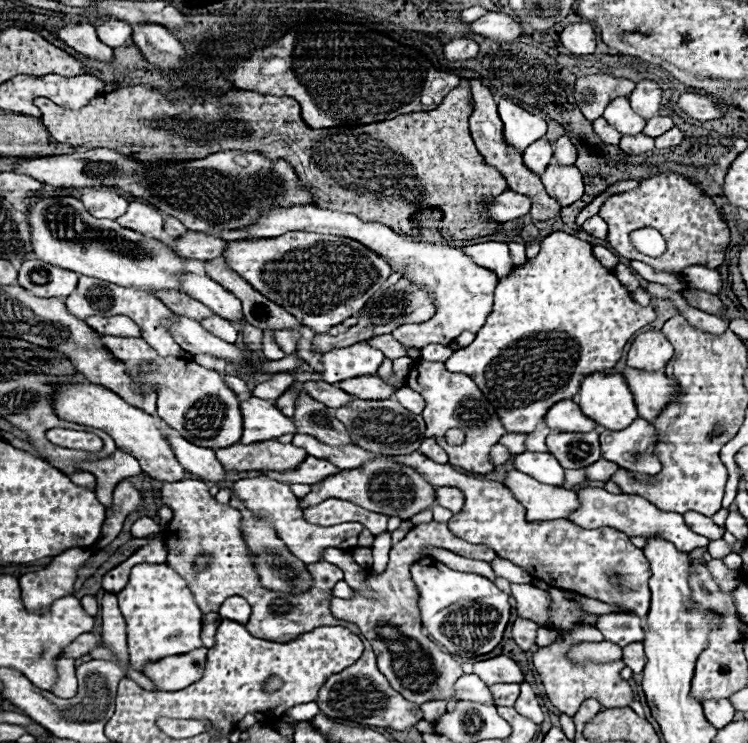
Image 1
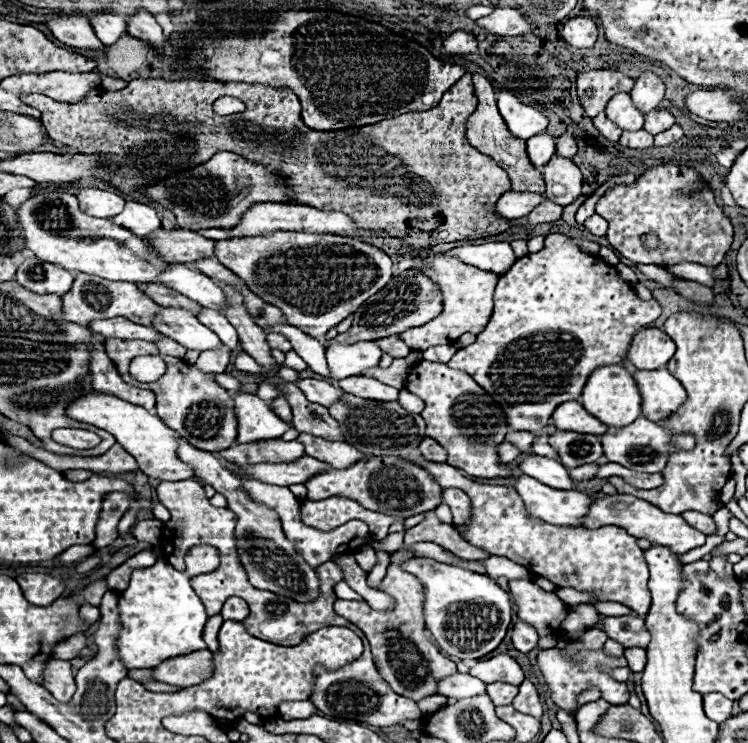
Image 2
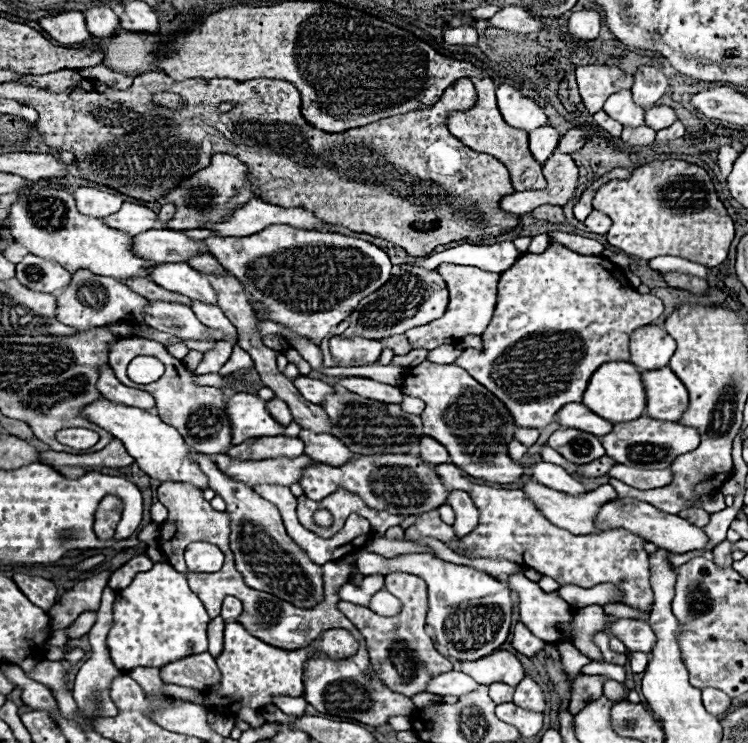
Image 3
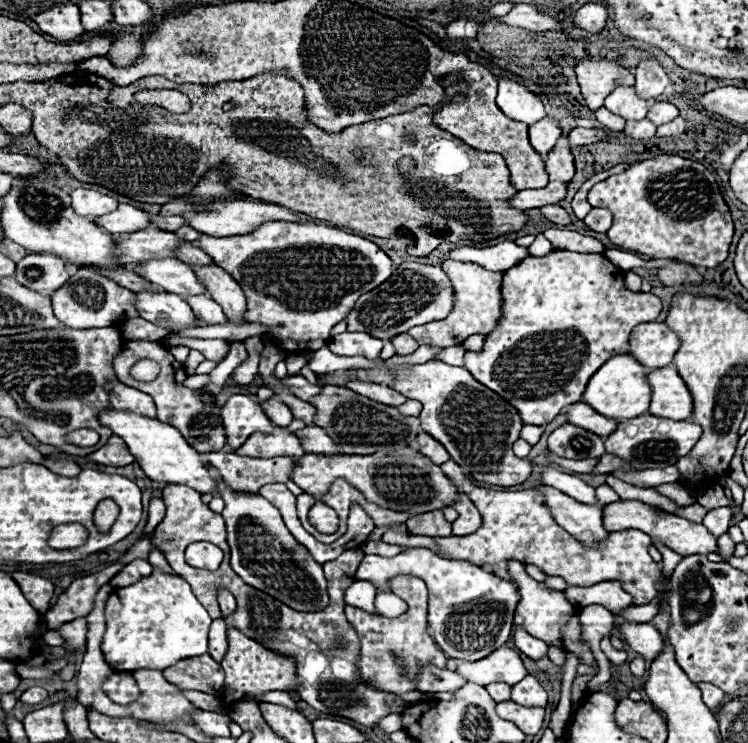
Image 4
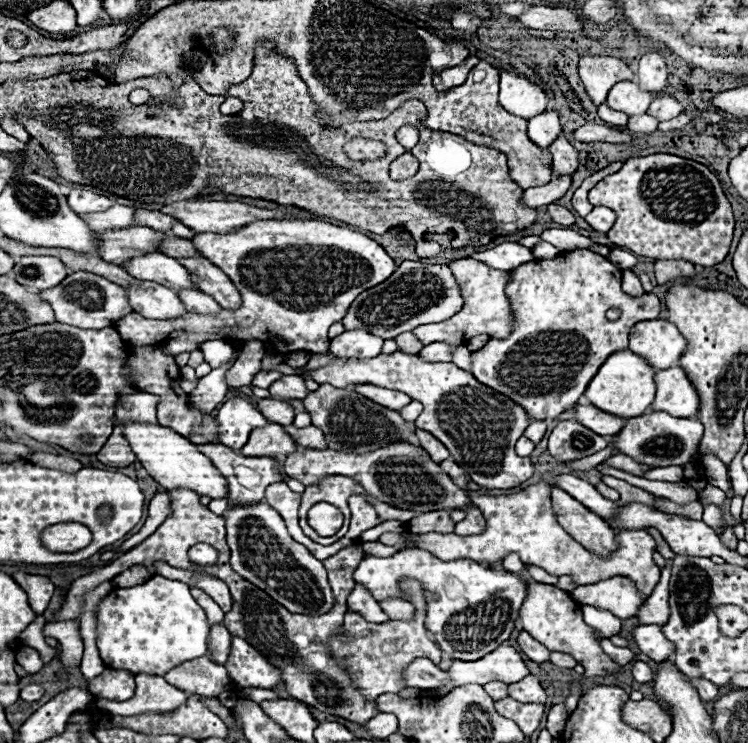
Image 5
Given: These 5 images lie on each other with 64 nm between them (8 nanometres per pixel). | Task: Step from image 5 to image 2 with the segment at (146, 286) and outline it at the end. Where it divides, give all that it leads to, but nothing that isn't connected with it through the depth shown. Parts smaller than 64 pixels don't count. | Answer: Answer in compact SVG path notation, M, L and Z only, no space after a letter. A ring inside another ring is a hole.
M162 308L152 318L152 326L188 350L204 352L222 344L214 332L202 326L198 318L184 308Z

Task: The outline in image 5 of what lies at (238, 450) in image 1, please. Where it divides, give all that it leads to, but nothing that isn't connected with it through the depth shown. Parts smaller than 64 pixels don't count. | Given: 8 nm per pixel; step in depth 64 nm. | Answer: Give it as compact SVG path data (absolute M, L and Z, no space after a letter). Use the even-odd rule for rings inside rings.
M268 422L262 428L254 428L246 446L242 448L244 456L286 456L296 452L298 446L290 436L286 436L280 424Z

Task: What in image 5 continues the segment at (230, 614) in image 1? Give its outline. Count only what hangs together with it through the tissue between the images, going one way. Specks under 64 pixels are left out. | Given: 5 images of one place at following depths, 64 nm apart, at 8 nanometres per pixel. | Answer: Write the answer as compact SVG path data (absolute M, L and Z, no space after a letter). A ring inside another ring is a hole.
M158 564L156 566L158 574L166 576L166 578L172 578L172 580L182 580L186 584L190 584L192 588L200 588L204 590L214 602L218 602L218 606L224 610L224 612L230 612L230 592L226 588L226 584L214 576L208 576L208 574L202 574L202 572L190 572L190 570L182 570L182 568L174 568L174 566L168 566L168 564Z

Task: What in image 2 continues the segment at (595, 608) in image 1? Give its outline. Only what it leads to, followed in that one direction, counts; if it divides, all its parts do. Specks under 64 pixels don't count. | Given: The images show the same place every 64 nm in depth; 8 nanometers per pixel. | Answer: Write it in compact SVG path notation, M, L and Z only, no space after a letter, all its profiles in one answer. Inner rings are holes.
M598 602L594 604L596 610L602 614L602 616L622 616L622 614L632 614L632 610L624 604L618 604L618 602Z

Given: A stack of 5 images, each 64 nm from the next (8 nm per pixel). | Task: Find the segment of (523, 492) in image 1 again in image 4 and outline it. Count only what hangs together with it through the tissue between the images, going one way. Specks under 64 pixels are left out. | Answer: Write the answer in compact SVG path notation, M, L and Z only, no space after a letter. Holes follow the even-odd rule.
M602 484L602 486L598 486L596 488L596 496L598 496L598 500L600 500L600 504L610 504L610 502L616 502L616 500L620 500L618 498L618 494L608 486L608 484ZM538 486L546 496L546 506L552 518L568 534L572 534L584 546L594 546L608 538L608 530L602 526L600 506L582 504L552 486Z

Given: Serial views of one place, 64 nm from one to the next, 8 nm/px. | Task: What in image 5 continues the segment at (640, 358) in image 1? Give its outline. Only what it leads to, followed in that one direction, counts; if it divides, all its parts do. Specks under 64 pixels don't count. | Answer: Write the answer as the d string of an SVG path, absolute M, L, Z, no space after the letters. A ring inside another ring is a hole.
M642 320L630 330L630 350L644 356L656 370L666 370L680 362L686 338L668 320Z

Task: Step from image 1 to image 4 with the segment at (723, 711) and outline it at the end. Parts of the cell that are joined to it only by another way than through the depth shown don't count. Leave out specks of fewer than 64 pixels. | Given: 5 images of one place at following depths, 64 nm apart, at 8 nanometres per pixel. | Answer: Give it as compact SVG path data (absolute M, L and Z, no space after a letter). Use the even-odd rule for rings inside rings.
M698 682L698 688L702 690L702 700L704 700L704 704L706 704L710 710L720 708L720 706L724 704L726 694L724 694L718 686L714 686L714 684L706 684L706 682Z

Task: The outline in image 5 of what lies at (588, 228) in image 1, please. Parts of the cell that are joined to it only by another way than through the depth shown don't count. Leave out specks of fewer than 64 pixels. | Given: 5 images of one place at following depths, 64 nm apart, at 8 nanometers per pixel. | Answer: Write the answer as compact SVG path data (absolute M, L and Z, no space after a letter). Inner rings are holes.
M594 206L594 210L584 218L594 230L598 230L598 232L608 232L612 226L614 226L614 222L616 222L616 214L610 210L610 208L606 208L606 206Z

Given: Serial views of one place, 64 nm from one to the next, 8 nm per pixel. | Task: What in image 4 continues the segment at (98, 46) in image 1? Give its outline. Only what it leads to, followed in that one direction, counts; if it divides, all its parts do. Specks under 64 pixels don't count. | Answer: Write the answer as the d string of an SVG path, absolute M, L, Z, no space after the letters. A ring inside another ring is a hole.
M58 4L52 6L32 18L38 28L60 42L70 42L76 40L78 36L84 34L84 28L80 24L80 12L74 4Z

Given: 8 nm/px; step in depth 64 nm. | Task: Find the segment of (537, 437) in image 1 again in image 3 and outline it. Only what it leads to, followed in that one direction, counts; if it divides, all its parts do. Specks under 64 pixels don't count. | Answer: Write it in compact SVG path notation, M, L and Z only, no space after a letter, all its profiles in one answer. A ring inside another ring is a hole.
M542 446L542 452L540 452L540 454L542 454L542 458L544 458L546 462L560 464L560 466L566 470L576 471L581 467L581 465L576 465L567 461L566 458L560 456L558 452L554 452L550 446Z

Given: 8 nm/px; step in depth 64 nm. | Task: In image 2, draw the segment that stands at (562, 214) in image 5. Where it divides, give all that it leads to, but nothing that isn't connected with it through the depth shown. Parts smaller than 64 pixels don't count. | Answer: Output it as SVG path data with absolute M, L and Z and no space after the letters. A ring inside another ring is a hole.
M544 200L538 208L534 208L530 214L530 224L542 224L542 222L554 222L554 220L560 220L562 218L562 206L550 202L550 200Z

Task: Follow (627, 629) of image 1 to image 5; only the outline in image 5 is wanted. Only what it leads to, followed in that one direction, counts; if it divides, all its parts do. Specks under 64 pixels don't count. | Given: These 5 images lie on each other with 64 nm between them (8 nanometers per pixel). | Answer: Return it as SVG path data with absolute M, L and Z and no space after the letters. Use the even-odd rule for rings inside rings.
M642 624L634 628L634 644L658 664L662 660L666 662L676 652L676 646L670 644L670 640L662 634L662 628L656 624Z

